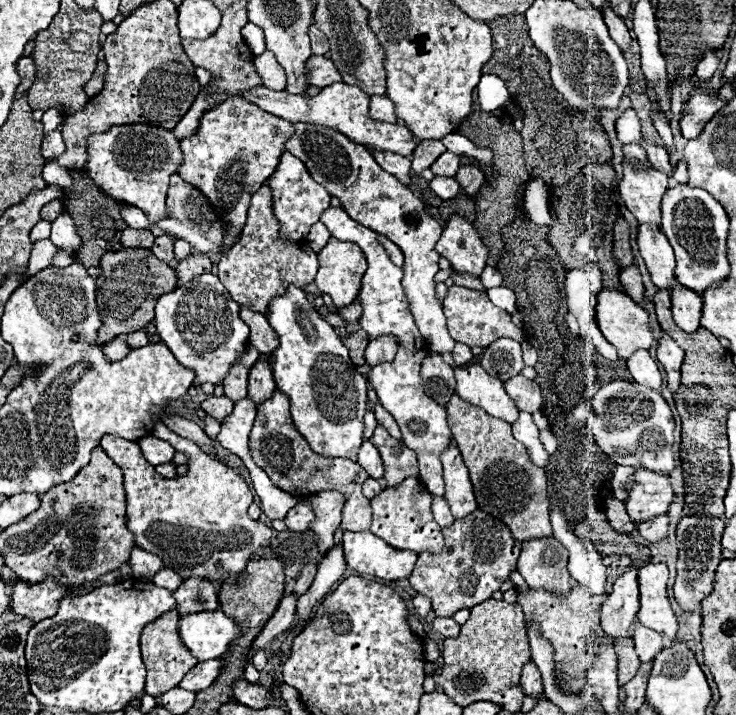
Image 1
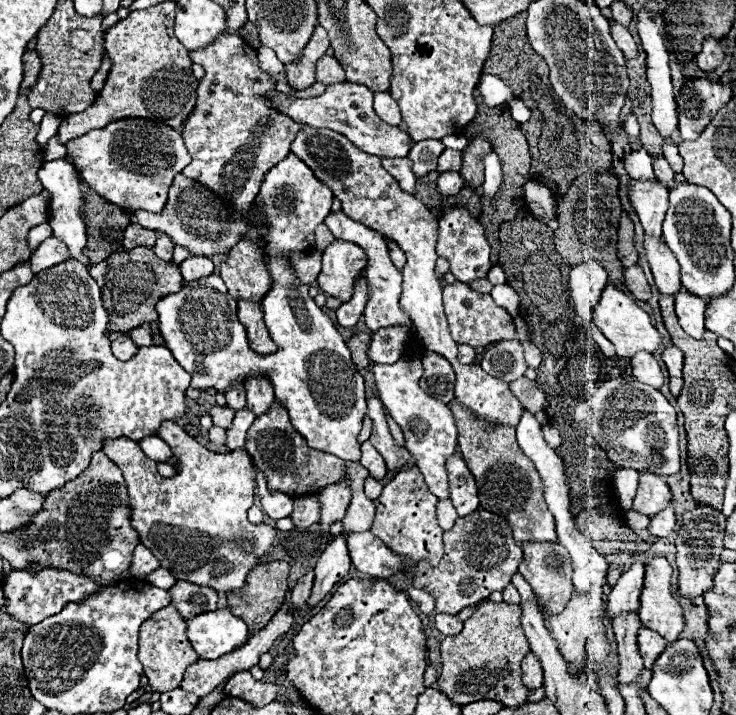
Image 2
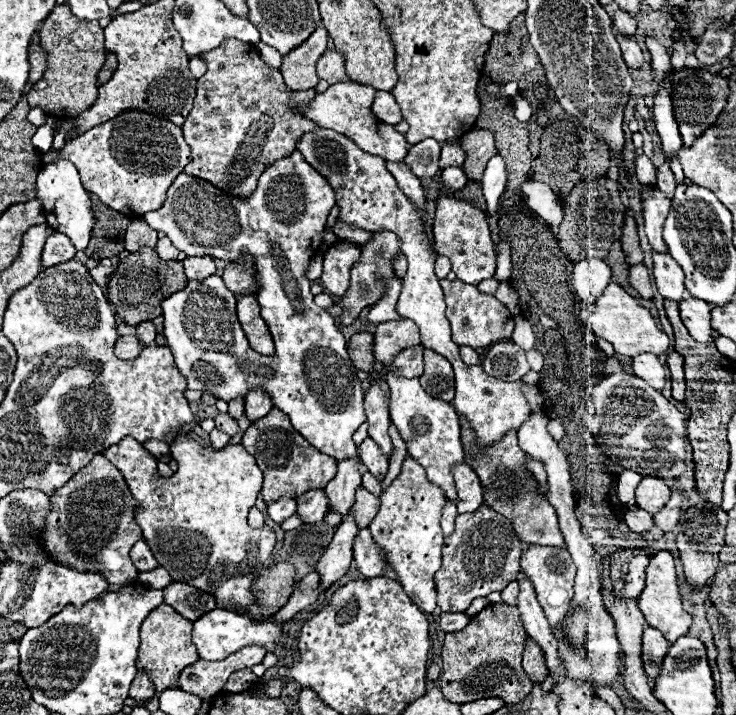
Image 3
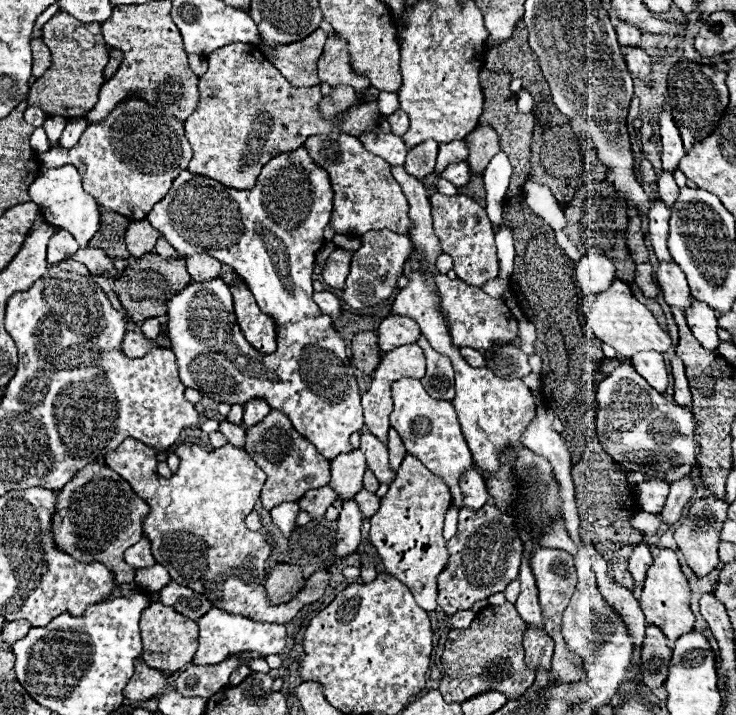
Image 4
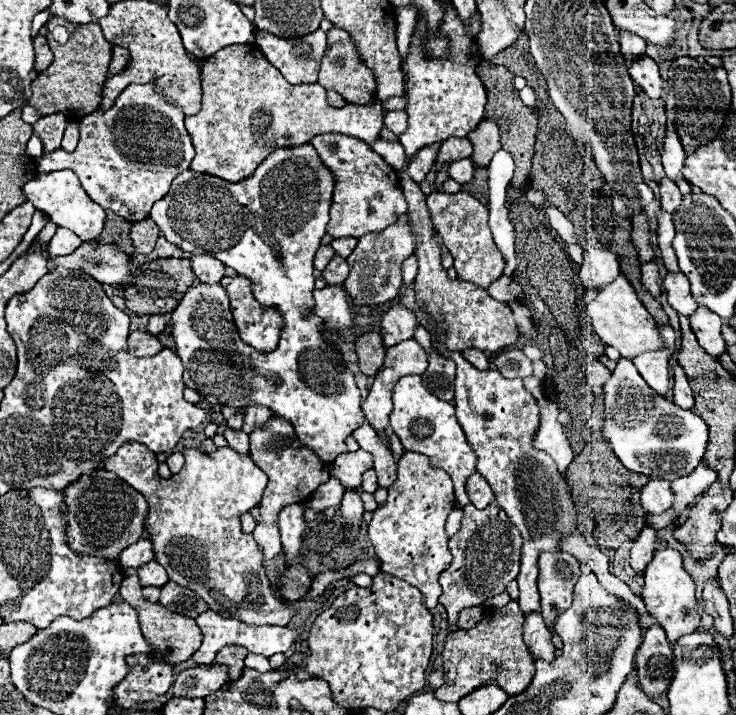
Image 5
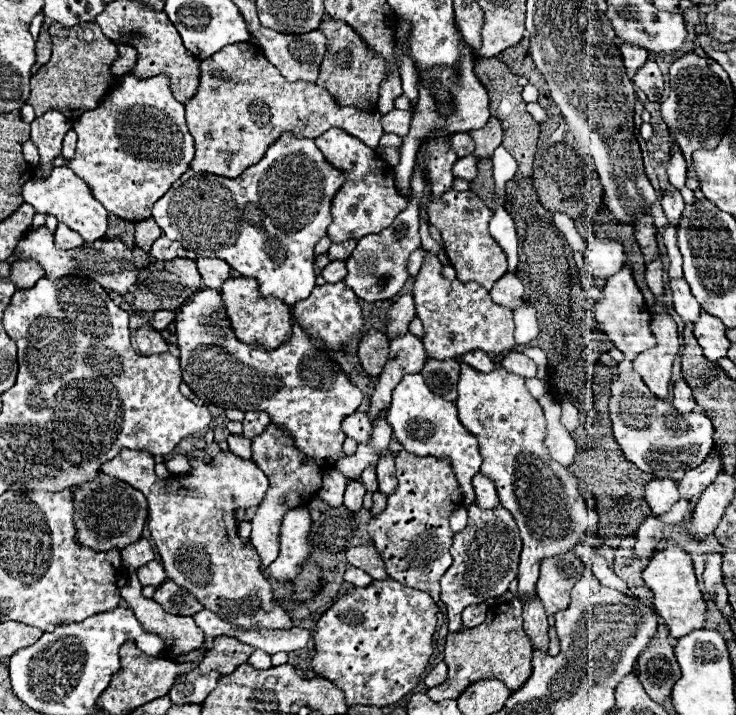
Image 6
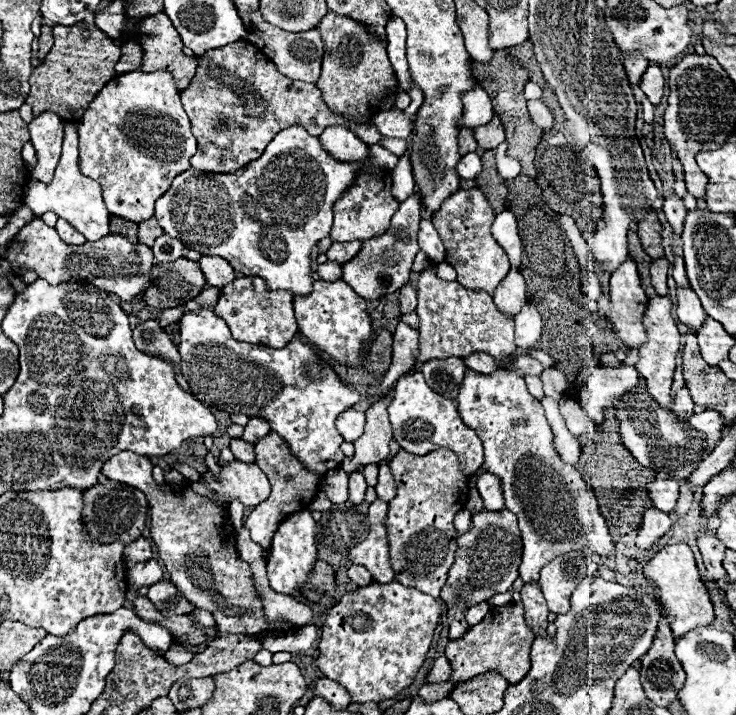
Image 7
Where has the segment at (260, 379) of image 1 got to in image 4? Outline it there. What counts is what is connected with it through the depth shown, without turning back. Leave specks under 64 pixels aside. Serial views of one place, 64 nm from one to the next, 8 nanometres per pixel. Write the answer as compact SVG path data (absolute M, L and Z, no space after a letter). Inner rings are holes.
M250 400L246 406L244 406L244 428L252 428L254 424L258 424L260 420L264 420L268 416L272 408L264 402L264 400Z

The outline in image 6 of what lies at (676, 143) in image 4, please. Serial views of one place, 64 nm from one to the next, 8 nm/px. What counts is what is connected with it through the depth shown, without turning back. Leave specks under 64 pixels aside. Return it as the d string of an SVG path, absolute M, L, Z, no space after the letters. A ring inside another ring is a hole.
M672 140L672 154L670 154L670 162L668 162L668 176L670 176L670 184L674 184L678 190L684 188L686 162L684 162L682 152L680 152L680 148L676 146L674 140Z

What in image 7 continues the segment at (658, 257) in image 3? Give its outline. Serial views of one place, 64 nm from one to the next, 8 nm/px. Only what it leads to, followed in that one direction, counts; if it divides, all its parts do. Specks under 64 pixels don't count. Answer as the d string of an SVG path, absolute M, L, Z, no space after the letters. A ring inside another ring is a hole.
M678 288L678 320L686 324L692 332L698 332L706 322L706 312L698 300L698 296L690 288Z

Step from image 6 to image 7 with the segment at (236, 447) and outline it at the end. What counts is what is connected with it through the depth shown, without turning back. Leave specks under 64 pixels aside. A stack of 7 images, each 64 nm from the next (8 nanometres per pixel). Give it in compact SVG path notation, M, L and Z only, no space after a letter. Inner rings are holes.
M232 440L230 442L230 450L234 454L234 458L238 462L254 462L256 454L254 454L254 446L244 442L244 440Z

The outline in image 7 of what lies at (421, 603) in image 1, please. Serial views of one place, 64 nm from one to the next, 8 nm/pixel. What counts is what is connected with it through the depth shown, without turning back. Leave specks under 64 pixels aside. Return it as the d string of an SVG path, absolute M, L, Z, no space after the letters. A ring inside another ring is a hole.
M446 448L434 450L426 456L414 456L400 450L390 460L390 472L398 488L396 498L388 504L386 518L394 580L438 598L442 586L446 584L446 576L454 564L454 554L458 548L458 530L454 528L454 516L466 506L466 492L470 490L472 478L464 476L458 456Z

